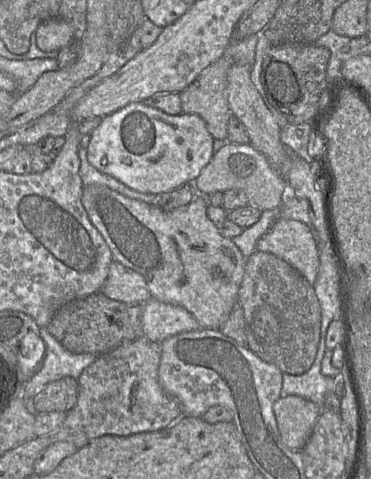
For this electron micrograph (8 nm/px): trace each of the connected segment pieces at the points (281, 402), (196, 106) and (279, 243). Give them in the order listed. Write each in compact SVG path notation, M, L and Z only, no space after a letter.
M290 395L280 397L274 403L273 411L282 442L291 450L300 451L324 410L310 400Z
M223 54L180 92L182 113L200 116L217 140L227 140L227 124L232 116L227 100L227 74L233 65L234 59Z
M280 218L258 240L256 251L271 253L283 259L310 285L315 284L320 259L316 241L306 224Z

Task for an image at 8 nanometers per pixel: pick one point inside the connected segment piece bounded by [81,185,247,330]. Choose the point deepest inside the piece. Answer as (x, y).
(186, 261)

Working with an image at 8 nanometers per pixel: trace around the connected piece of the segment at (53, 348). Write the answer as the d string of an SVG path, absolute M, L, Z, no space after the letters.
M40 328L43 343L43 362L22 390L24 399L34 398L45 386L64 377L78 379L85 368L95 361L92 353L71 353L46 328Z

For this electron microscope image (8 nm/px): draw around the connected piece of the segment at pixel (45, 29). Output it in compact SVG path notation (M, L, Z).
M60 18L42 22L34 34L38 48L44 52L59 51L76 41L72 25Z

